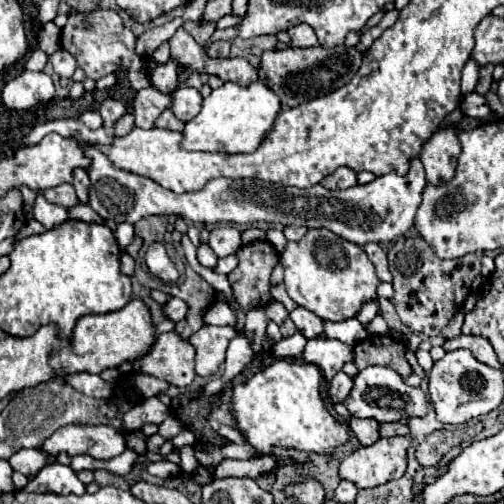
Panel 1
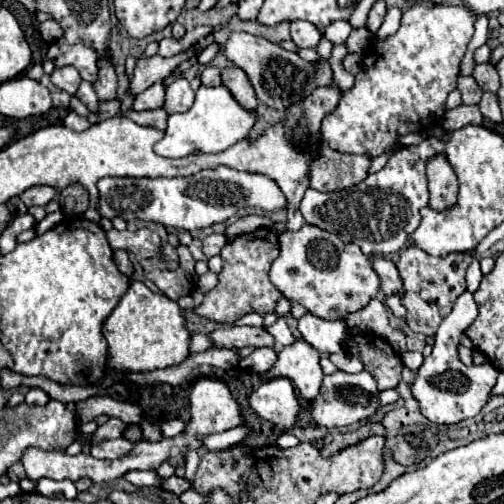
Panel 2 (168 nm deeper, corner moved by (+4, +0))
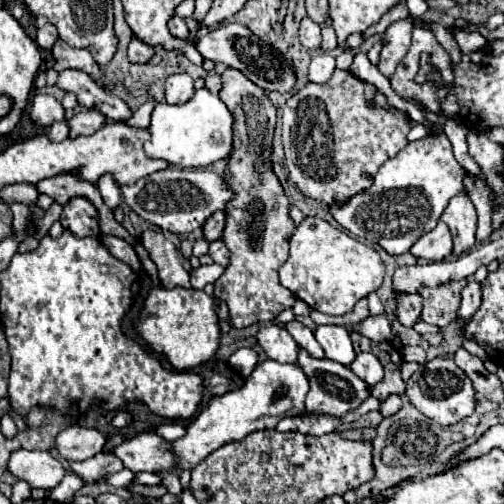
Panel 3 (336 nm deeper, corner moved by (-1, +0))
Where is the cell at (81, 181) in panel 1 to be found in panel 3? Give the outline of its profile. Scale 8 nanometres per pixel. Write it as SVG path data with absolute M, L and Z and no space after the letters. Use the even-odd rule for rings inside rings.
M73 197L63 207L63 213L61 213L59 221L61 221L61 225L65 229L69 229L77 237L99 235L99 227L97 227L99 215L97 215L97 209L85 197Z

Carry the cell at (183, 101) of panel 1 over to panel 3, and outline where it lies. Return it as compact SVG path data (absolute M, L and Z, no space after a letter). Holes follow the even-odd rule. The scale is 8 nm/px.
M187 73L171 75L165 81L165 97L167 97L167 103L171 103L171 105L187 103L193 97L193 93L195 93L193 79Z

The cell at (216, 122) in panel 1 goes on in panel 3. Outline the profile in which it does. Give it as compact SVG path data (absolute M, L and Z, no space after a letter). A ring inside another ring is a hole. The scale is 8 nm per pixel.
M205 87L197 89L193 99L183 105L157 103L149 131L151 139L145 143L145 153L179 167L207 167L219 159L227 159L233 151L233 115L221 97Z

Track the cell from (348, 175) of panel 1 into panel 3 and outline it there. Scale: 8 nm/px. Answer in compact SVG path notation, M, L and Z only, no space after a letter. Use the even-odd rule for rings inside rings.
M335 69L327 83L307 83L283 107L283 147L295 185L311 199L325 205L347 201L365 191L377 169L407 145L407 133L415 125L403 111L367 107L375 87L357 79L351 71Z

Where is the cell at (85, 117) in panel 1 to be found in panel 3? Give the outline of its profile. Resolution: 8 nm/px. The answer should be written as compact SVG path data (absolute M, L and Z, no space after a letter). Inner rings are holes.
M65 119L61 123L53 123L51 125L51 131L47 133L47 137L51 141L63 141L63 139L67 139L69 137L69 121Z

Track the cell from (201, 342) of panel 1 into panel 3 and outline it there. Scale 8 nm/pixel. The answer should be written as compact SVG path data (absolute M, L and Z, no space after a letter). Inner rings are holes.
M277 325L261 327L257 331L255 339L257 339L257 345L267 353L269 359L275 359L279 363L295 363L297 361L299 345L287 333L287 329L277 327Z

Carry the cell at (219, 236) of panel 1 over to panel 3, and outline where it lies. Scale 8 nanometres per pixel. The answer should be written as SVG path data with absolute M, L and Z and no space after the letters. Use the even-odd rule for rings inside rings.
M217 239L217 241L209 243L209 255L213 257L213 261L215 261L215 263L219 263L219 265L227 267L227 263L229 263L229 249L225 247L225 243L223 243L221 239Z

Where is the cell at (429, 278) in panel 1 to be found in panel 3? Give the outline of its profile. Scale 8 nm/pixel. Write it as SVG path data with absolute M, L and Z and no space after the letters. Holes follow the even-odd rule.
M459 279L457 283L443 283L441 287L421 287L421 319L429 325L437 325L439 329L447 327L455 319L455 311L461 303L461 289L465 283L467 279Z

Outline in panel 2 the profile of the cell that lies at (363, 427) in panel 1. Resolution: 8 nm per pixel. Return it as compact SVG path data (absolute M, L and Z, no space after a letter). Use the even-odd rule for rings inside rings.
M174 475L174 477L170 477L170 479L164 479L164 481L160 483L160 489L180 495L180 493L184 493L186 489L190 489L190 485L188 485L184 479L180 479L180 477Z

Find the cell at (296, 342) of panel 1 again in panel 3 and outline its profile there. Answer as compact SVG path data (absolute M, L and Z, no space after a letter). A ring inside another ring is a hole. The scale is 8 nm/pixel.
M239 349L229 357L229 363L235 371L239 371L243 377L249 377L253 369L259 363L259 353L255 349Z

